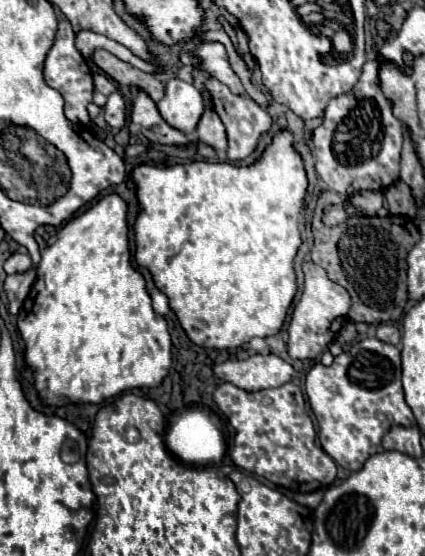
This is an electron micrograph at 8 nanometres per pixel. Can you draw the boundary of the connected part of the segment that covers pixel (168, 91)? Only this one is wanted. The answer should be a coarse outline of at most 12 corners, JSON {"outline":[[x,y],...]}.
{"outline":[[171,78],[157,108],[189,134],[205,106],[193,84]]}

